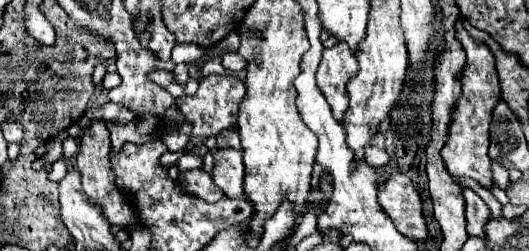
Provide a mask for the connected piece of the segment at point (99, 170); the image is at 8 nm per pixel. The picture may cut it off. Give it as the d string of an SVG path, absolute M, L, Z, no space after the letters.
M96 121L96 123L92 123L88 127L86 135L82 137L80 153L76 155L76 167L82 173L82 191L86 193L86 197L90 199L90 203L100 205L100 209L102 209L102 213L104 213L104 217L106 217L106 221L110 225L120 225L120 227L128 229L132 225L132 221L134 221L134 215L132 215L132 209L126 203L124 195L114 185L114 173L110 171L108 153L110 153L110 135L108 135L108 129L106 129L104 121Z

